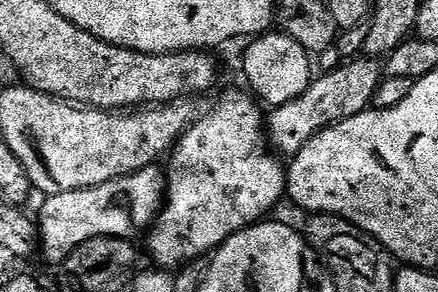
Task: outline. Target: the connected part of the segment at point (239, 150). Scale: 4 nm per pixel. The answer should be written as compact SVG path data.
M234 89L224 92L211 107L210 111L206 115L201 114L193 122L192 126L187 128L184 134L177 139L173 146L171 152L171 155L173 155L168 169L168 195L166 197L166 203L152 231L148 235L148 251L155 260L153 262L159 268L178 269L187 262L199 260L202 257L200 256L201 253L207 252L206 254L209 254L213 252L216 248L219 248L229 236L245 229L245 227L252 226L254 222L263 218L265 216L263 214L268 212L280 199L283 200L287 192L287 170L283 162L280 163L274 156L268 155L268 145L263 133L264 123L262 121L262 113L257 107L259 104L255 101L255 98L251 94L248 95Z

